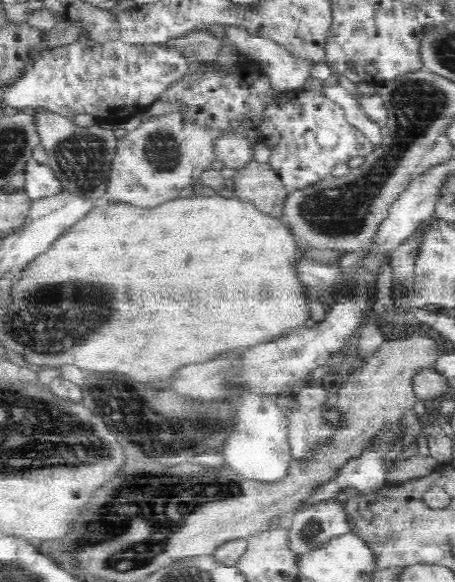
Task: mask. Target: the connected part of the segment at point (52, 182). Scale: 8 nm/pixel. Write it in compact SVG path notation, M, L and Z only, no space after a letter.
M34 158L24 163L24 191L33 200L56 195L62 190L60 180L53 169L46 163L38 163Z

